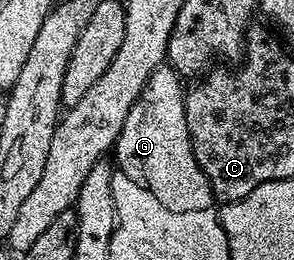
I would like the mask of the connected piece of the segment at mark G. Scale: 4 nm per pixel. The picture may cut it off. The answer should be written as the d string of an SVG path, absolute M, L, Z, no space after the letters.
M169 65L154 68L140 97L128 109L124 129L112 148L117 170L145 186L170 210L210 209L216 200L204 169L192 153L186 121L186 91L183 80Z

